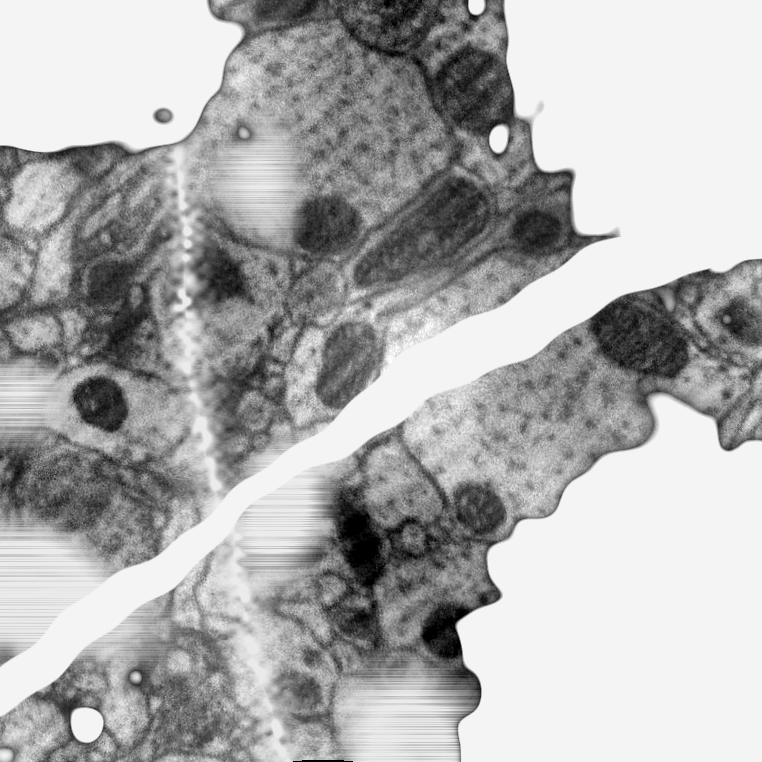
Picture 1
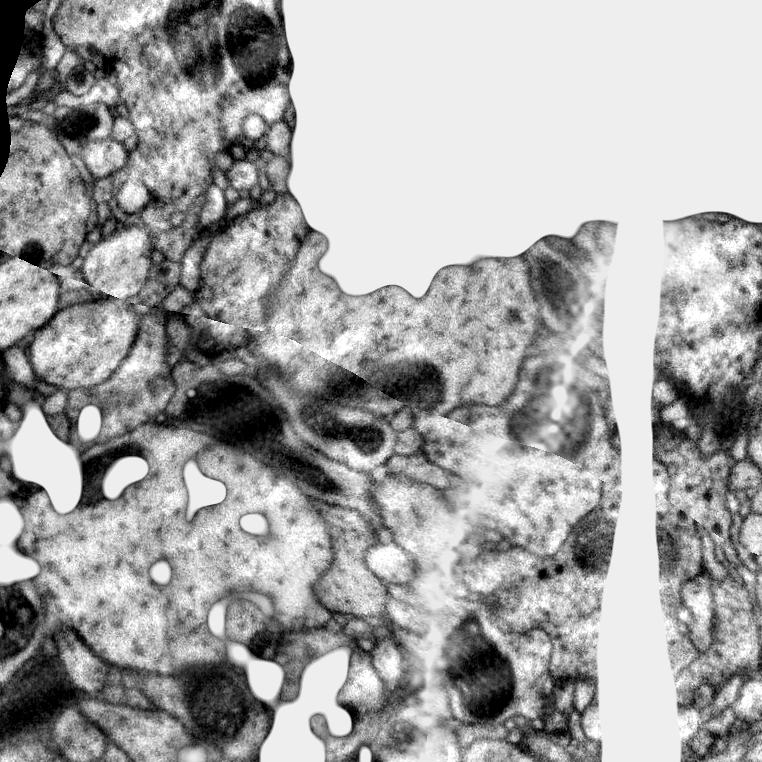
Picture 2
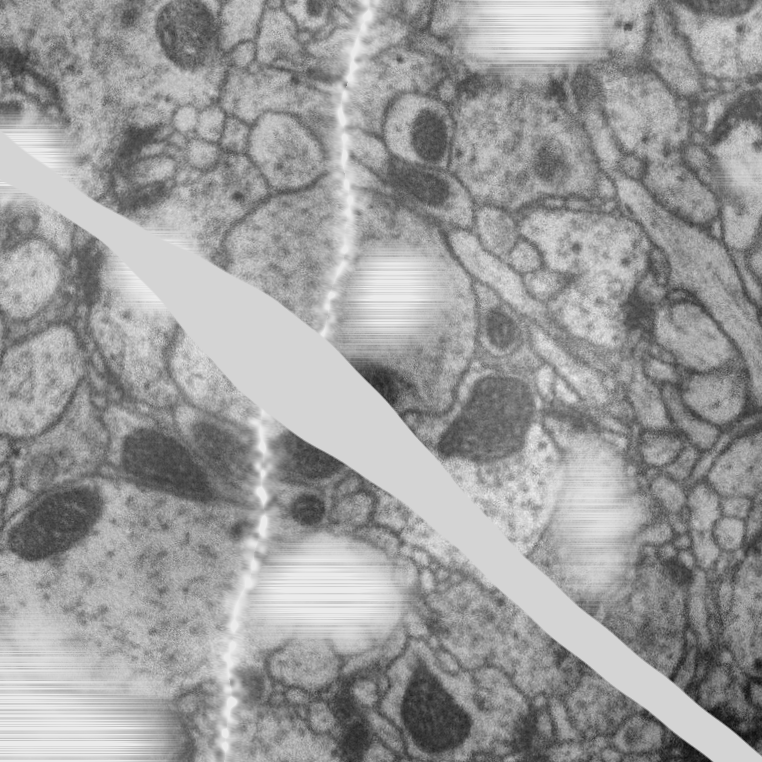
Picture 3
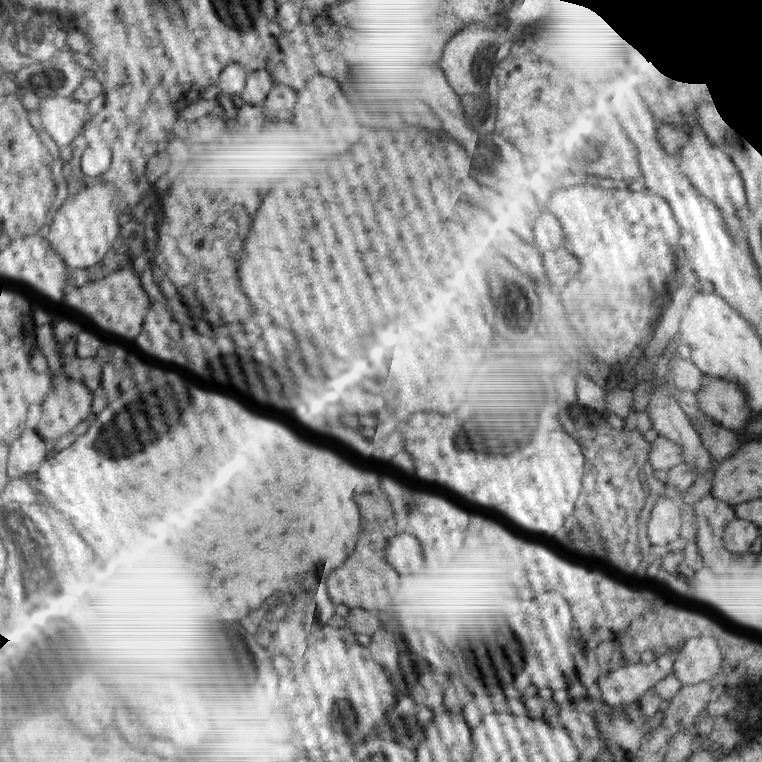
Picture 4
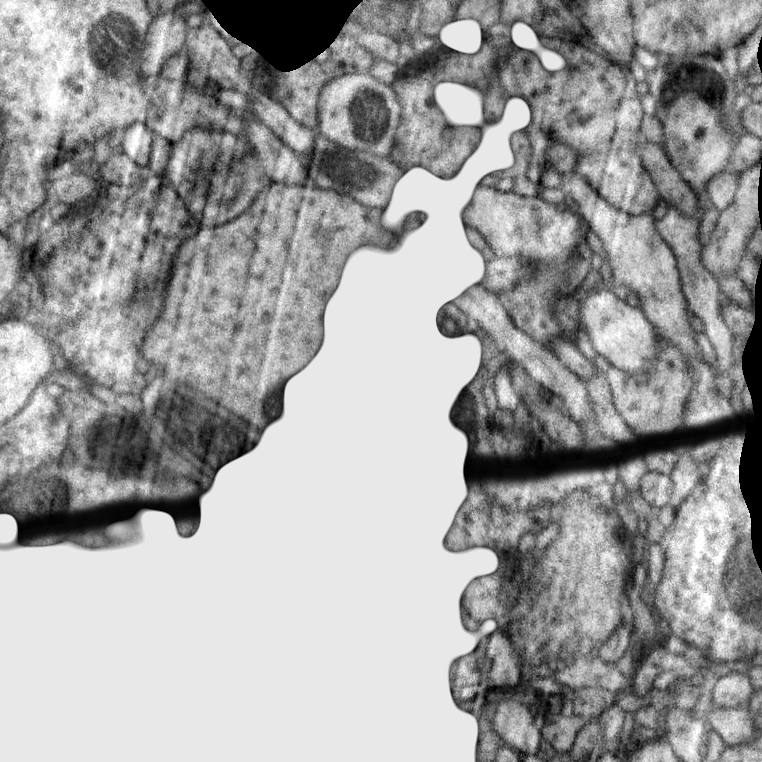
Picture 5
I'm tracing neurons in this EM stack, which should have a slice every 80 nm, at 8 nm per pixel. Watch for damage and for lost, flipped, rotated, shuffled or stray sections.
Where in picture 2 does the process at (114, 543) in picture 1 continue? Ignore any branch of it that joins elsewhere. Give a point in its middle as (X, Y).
(735, 641)

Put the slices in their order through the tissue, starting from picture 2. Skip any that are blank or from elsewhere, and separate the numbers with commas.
2, 4, 3, 5, 1

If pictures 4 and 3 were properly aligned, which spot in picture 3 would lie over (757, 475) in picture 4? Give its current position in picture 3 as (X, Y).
(746, 473)

